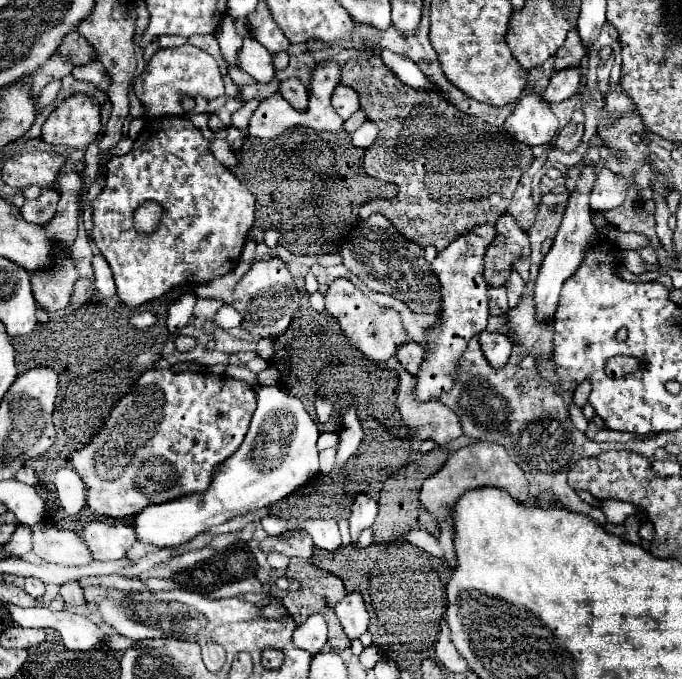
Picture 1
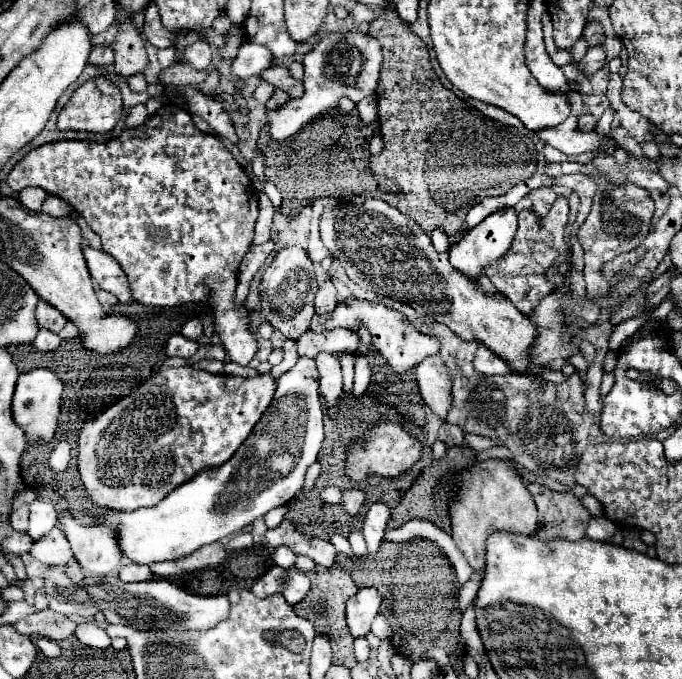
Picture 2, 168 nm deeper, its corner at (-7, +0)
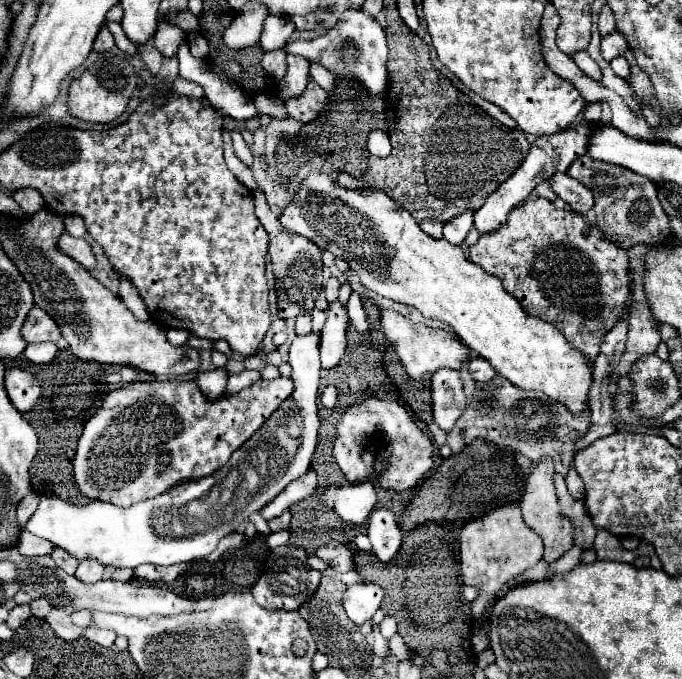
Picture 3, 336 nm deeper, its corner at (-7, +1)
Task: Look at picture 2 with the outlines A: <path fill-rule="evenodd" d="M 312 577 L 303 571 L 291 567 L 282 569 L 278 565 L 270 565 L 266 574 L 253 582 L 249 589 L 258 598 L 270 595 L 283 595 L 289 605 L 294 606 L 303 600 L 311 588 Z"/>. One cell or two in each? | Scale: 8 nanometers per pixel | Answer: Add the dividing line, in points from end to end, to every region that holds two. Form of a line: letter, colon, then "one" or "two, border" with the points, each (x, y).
A: one

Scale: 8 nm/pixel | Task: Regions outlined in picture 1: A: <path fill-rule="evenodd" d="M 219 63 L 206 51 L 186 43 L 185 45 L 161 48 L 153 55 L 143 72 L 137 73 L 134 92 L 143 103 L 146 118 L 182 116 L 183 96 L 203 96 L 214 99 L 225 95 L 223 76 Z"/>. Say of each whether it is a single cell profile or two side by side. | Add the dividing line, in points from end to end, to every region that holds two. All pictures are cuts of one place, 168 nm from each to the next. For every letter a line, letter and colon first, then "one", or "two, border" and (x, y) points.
A: one

